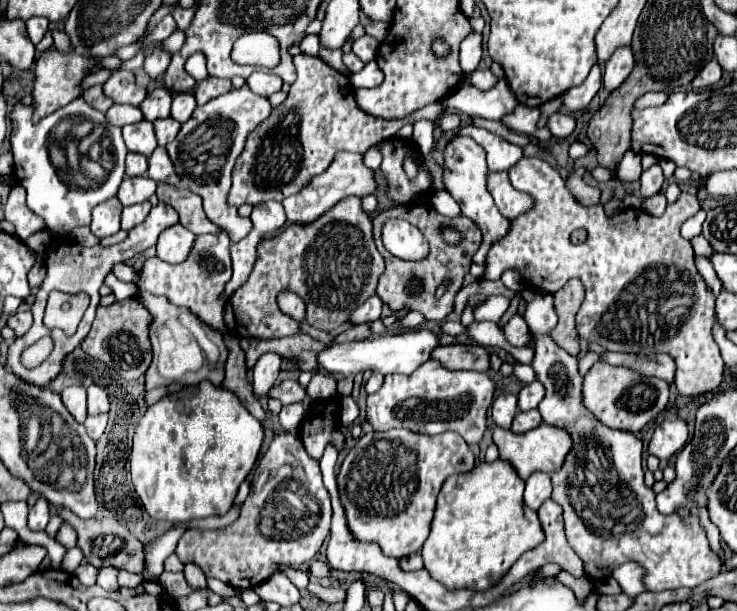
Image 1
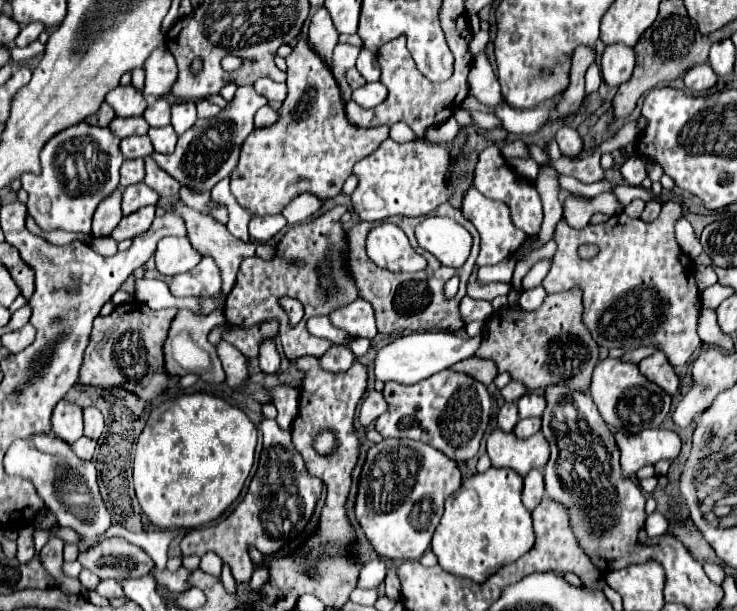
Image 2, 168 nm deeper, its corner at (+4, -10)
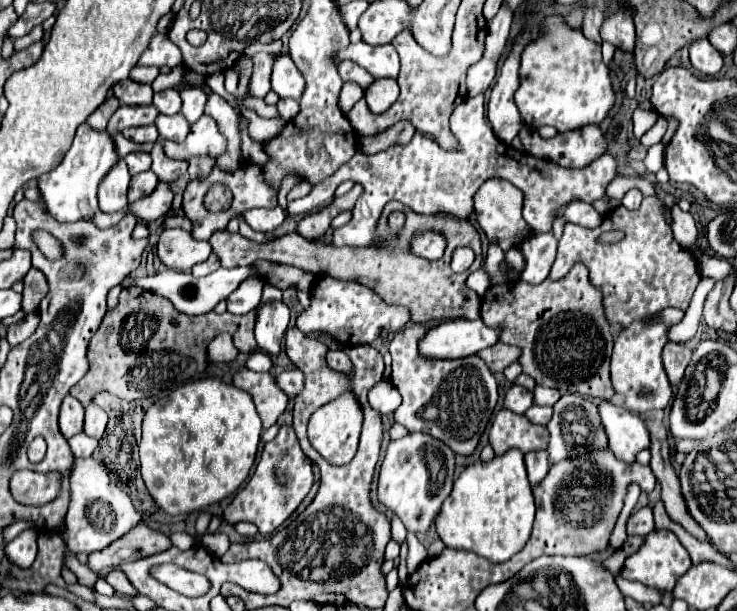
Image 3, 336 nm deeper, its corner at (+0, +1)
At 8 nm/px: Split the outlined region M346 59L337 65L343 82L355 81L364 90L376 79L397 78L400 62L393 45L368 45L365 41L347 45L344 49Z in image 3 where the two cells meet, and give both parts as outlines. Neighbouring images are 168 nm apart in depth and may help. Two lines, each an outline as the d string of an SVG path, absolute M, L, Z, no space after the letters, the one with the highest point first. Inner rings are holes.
M365 41L347 45L344 49L346 59L352 59L366 69L374 79L397 78L400 62L398 52L393 45L368 45Z
M344 60L339 63L337 67L338 74L340 74L343 82L355 81L355 83L358 83L364 90L375 81L374 77L372 77L370 73L367 73L366 69L362 68L358 63L355 63L355 61Z

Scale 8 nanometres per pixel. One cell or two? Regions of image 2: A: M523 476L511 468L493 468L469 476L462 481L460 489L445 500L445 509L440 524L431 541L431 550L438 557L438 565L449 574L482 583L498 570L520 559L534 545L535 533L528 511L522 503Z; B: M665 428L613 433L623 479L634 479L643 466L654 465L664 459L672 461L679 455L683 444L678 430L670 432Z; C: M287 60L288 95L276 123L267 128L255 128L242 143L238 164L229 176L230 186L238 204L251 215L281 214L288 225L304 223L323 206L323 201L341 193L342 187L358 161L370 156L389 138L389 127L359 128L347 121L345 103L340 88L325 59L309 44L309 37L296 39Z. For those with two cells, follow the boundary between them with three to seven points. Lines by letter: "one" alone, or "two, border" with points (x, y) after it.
A: one
B: one
C: two, border (323, 200), (316, 195), (304, 192), (296, 196), (281, 213)

